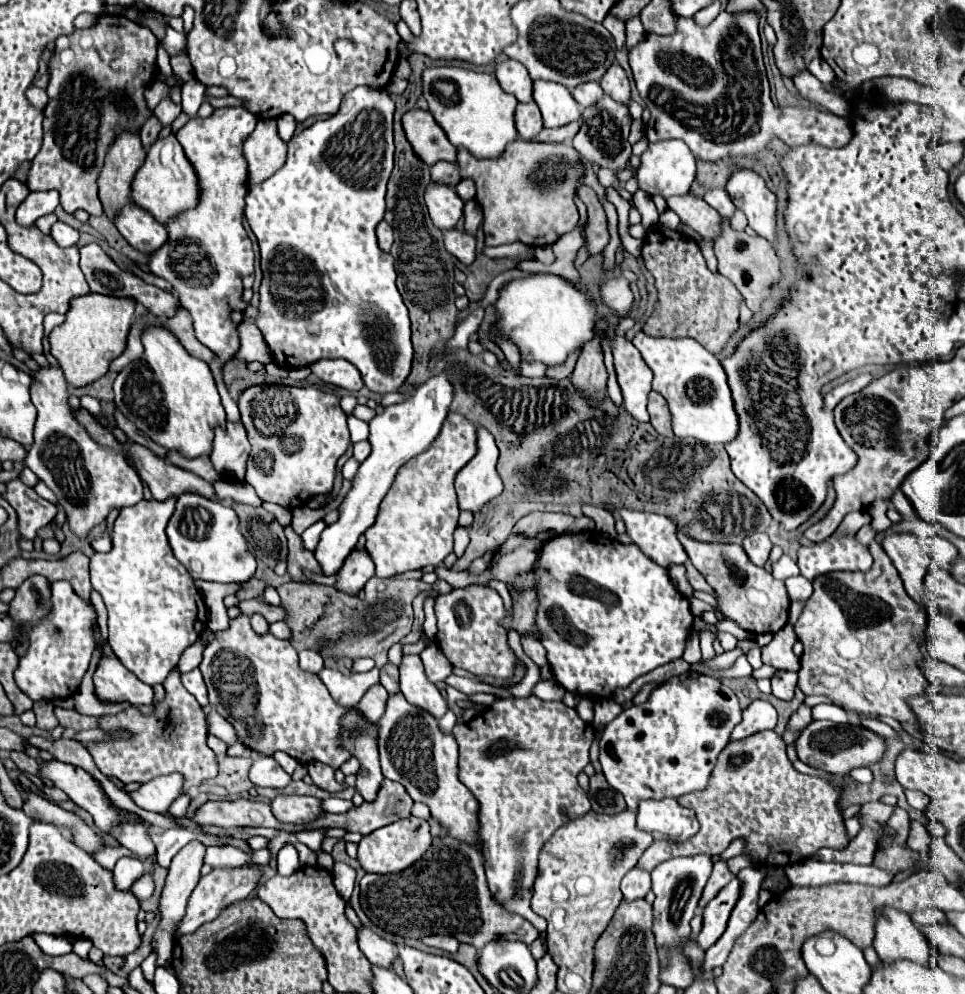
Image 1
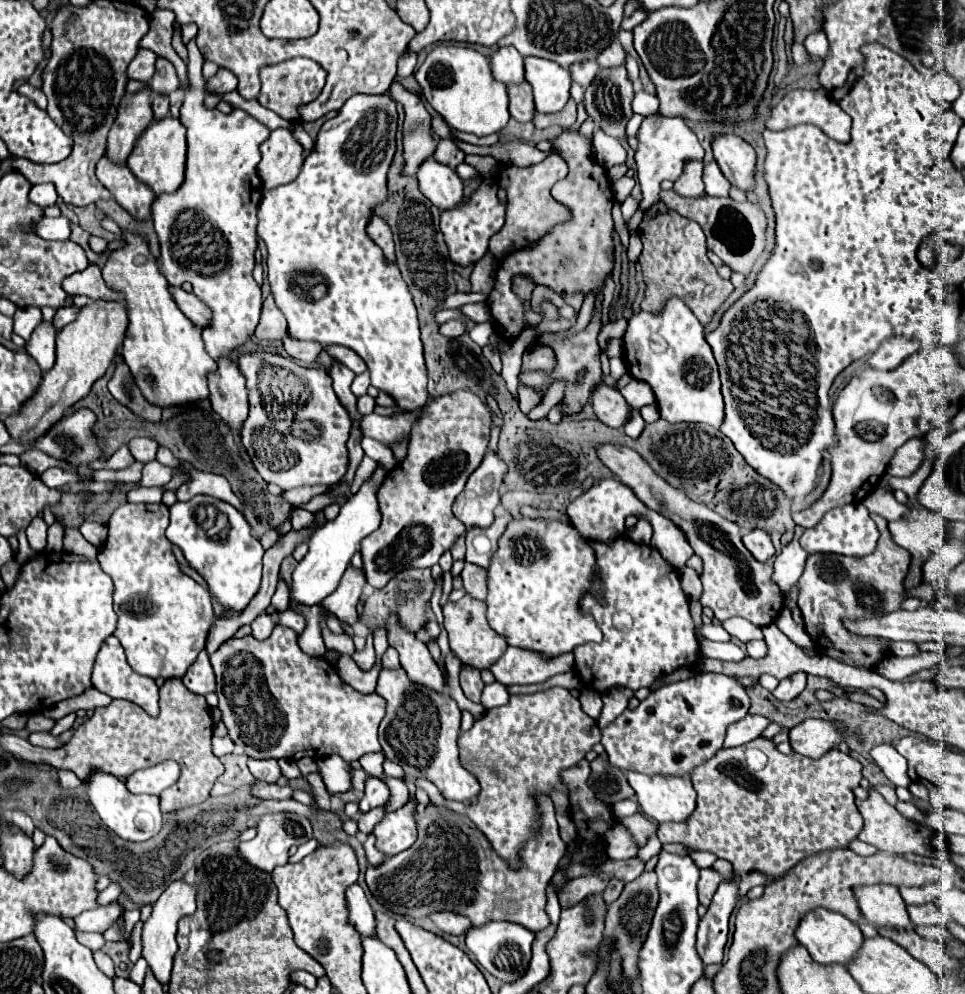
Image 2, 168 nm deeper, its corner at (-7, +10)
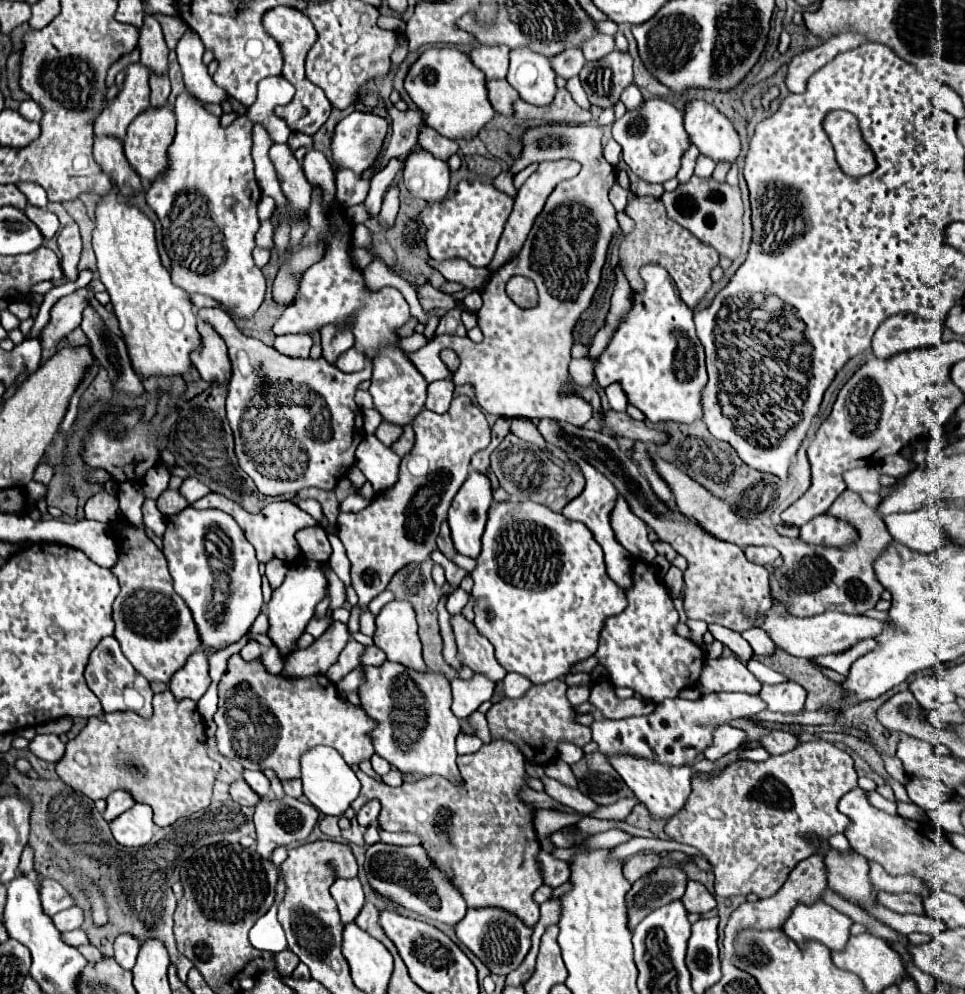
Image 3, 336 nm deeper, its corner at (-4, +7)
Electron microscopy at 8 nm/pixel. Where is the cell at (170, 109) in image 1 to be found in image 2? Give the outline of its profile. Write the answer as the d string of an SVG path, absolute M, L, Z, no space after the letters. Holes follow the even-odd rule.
M166 58L156 60L156 72L154 72L152 80L150 80L150 86L152 86L152 90L156 94L166 94L166 96L178 90L180 80L176 76L174 66Z

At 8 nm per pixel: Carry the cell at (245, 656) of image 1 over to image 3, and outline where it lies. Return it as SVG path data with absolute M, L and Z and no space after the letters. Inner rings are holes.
M239 653L231 655L227 661L227 671L223 673L219 685L219 709L215 713L217 723L217 749L225 757L235 757L247 769L273 769L277 777L293 779L301 775L301 755L317 745L329 745L337 749L349 765L357 765L365 759L371 759L375 753L371 731L377 727L373 719L365 713L361 705L343 701L337 693L337 687L325 675L309 675L299 679L289 679L283 673L271 675L261 657L245 661Z

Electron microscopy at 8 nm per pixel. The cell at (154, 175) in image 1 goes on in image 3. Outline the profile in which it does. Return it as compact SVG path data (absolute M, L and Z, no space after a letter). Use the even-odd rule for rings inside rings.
M149 107L139 117L133 119L133 123L127 129L123 147L129 165L143 181L153 183L165 173L165 169L169 167L169 145L173 143L173 137L175 137L175 115L167 107L159 107L159 109Z

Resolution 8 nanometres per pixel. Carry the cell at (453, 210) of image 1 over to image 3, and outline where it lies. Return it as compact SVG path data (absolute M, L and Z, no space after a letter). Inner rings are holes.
M427 151L411 153L405 163L403 179L405 187L413 197L425 199L427 203L443 201L451 185L449 165Z

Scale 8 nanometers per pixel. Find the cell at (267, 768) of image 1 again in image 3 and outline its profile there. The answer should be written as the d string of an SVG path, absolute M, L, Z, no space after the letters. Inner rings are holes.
M245 769L243 777L249 783L249 787L253 787L253 791L257 791L257 795L261 795L261 797L269 795L269 779L263 775L263 771Z

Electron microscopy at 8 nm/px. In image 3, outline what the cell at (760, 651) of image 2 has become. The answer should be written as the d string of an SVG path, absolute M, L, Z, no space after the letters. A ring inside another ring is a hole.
M709 625L709 631L713 633L715 639L719 639L723 645L727 645L741 661L749 661L753 659L753 649L749 647L749 643L741 637L741 633L735 633L731 629L725 629L721 625Z

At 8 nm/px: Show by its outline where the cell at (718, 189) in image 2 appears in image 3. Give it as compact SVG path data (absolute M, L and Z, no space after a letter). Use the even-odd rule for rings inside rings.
M699 155L699 159L697 159L697 167L695 167L695 175L697 175L699 179L711 179L713 169L715 169L715 163L713 163L709 157Z

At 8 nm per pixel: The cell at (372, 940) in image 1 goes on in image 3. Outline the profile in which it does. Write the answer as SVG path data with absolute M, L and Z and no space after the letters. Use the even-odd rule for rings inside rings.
M357 877L353 879L336 879L335 883L331 885L331 895L339 907L339 913L341 913L341 923L347 925L347 923L355 923L359 911L363 909L365 905L365 899L363 899L363 889L361 889L361 883Z

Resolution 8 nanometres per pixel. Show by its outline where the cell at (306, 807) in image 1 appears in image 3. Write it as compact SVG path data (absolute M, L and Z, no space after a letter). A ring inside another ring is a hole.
M243 779L235 781L231 787L229 787L229 795L233 797L233 801L237 801L239 805L247 805L247 807L255 807L263 797L259 797Z

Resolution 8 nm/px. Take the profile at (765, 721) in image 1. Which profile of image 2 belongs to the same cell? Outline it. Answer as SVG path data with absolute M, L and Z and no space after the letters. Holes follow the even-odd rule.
M744 716L744 720L728 726L728 732L726 732L726 740L724 740L724 748L732 748L732 746L742 746L742 744L748 744L752 742L754 738L758 738L762 734L762 730L770 724L768 718L764 716Z

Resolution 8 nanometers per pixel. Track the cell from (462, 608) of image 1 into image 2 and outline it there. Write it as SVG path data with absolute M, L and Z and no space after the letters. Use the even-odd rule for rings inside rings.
M466 594L458 602L448 602L444 606L444 628L448 632L452 652L456 652L456 656L464 664L470 664L478 670L488 670L506 650L504 638L498 636L486 622L486 604L470 598L470 594Z

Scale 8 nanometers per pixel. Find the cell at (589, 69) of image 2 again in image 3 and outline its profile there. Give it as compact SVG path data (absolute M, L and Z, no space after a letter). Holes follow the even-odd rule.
M581 49L577 51L563 51L561 55L557 55L557 59L551 59L551 65L555 69L555 73L563 79L571 79L575 75L581 73L581 69L585 67L585 57L581 53Z

